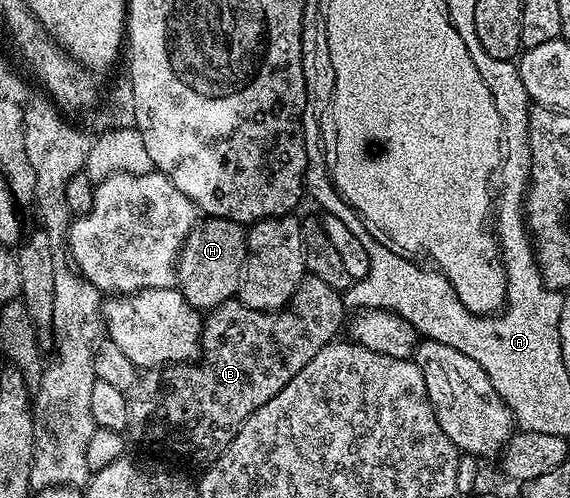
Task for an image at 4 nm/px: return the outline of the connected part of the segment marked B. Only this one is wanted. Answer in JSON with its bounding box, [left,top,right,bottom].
[128,278,348,466]

